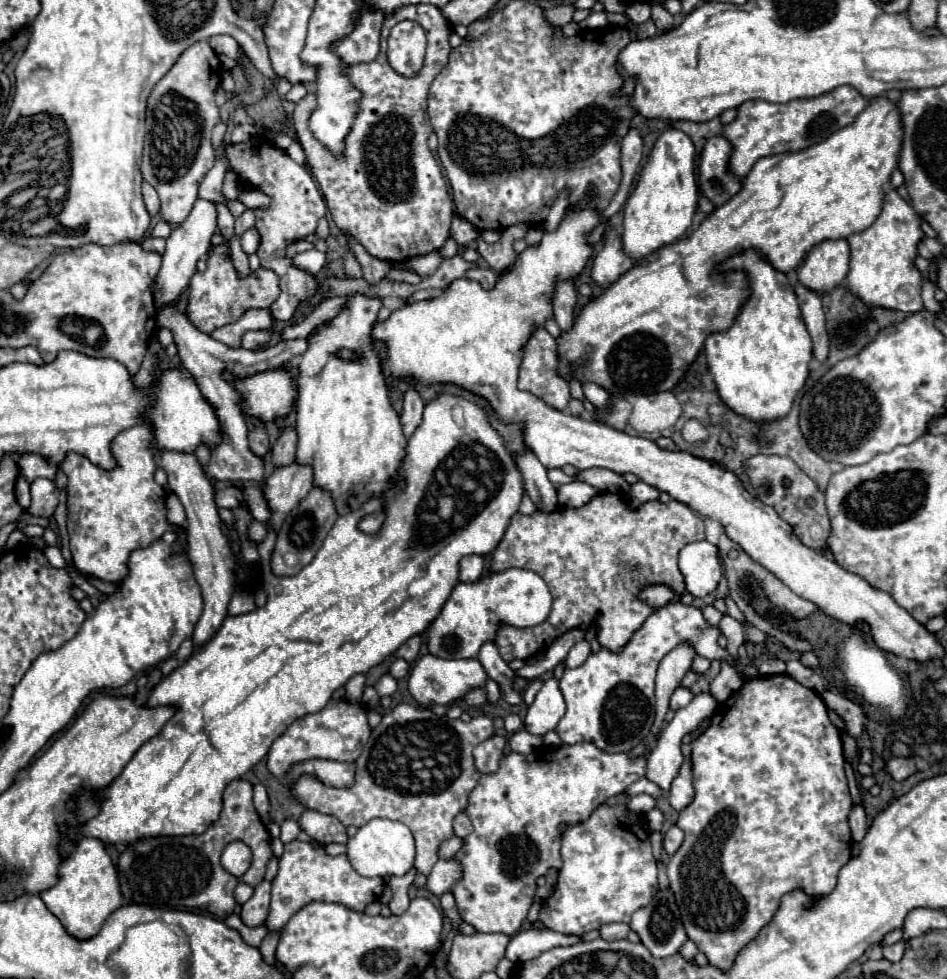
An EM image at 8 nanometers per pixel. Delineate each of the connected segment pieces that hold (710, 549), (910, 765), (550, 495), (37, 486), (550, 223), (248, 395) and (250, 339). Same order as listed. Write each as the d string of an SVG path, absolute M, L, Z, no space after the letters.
M707 540L687 544L679 552L679 570L685 576L687 590L697 598L705 598L717 588L723 576L719 548Z
M889 758L885 762L885 772L893 780L905 780L907 776L915 774L915 758Z
M529 452L529 454L517 456L515 460L523 474L525 490L529 494L529 498L533 500L533 504L537 506L537 510L541 510L541 512L557 510L557 492L555 492L553 484L549 482L547 470L537 460L537 456L533 452Z
M37 478L31 482L31 506L29 506L31 516L51 518L57 504L59 504L59 490L53 480Z
M561 194L561 196L557 198L557 202L553 204L549 216L547 216L547 222L545 222L543 232L553 232L553 230L559 228L559 222L561 222L561 218L563 218L563 214L565 214L565 204L567 204L567 196Z
M265 370L249 380L233 380L233 386L245 396L245 414L257 420L275 420L289 414L295 406L295 374L285 370Z
M265 330L265 332L245 332L245 334L241 336L241 346L243 346L245 350L255 350L255 348L259 348L261 344L269 342L269 338L271 338L271 330Z

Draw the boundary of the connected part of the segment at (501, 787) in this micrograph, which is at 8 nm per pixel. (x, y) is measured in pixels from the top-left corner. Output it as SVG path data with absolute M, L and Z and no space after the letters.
M579 742L573 746L541 748L529 756L509 752L499 760L499 768L491 774L483 774L477 788L469 796L467 816L473 824L473 832L465 838L463 848L455 858L463 864L463 880L455 884L453 896L457 910L465 922L477 928L477 932L503 932L515 934L527 918L533 904L537 878L549 868L561 868L561 838L563 828L579 824L591 816L591 812L605 804L611 796L625 792L635 780L645 776L645 756L631 758L629 754L607 754L591 742Z

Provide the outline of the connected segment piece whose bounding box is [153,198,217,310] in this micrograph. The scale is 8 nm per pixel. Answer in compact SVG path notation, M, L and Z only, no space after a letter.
M197 200L191 214L187 216L187 220L177 226L171 236L167 238L167 252L163 254L163 268L157 274L157 282L155 282L155 306L157 310L165 308L165 306L175 306L181 298L181 294L185 292L185 288L189 286L191 276L195 274L195 264L197 260L207 252L207 248L211 246L211 236L215 234L217 228L217 210L215 204L209 200Z

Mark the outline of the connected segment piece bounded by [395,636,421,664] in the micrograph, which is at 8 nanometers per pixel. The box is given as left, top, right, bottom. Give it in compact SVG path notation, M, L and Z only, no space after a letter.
M413 636L413 638L409 638L409 640L395 652L395 656L399 656L399 658L407 660L409 664L413 664L413 660L415 660L417 654L419 654L419 646L421 646L421 638L419 638L419 636Z

